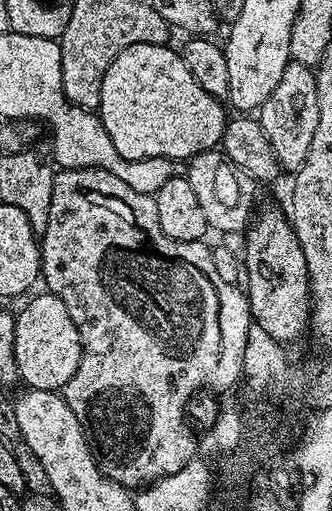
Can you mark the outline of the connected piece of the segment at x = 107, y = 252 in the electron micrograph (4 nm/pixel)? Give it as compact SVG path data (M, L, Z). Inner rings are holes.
M71 167L55 174L48 225L40 232L40 246L41 282L46 282L49 294L64 301L82 338L80 365L60 394L83 427L99 469L129 489L142 489L179 472L200 451L199 440L190 432L188 408L218 354L214 292L195 261L207 244L172 241L160 229L153 195L136 193L128 181L120 181L104 169Z

